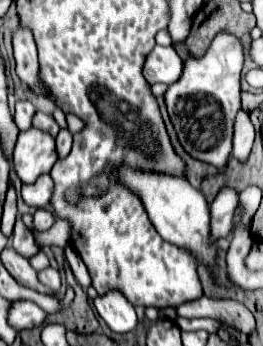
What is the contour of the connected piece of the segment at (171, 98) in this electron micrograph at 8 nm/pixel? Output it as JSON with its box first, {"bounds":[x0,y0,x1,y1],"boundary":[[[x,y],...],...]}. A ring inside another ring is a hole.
{"bounds":[164,33,242,169],"boundary":[[[220,33],[212,41],[206,55],[188,55],[186,59],[182,59],[184,69],[180,81],[172,83],[164,93],[170,121],[184,151],[198,161],[214,165],[216,169],[224,169],[232,153],[232,123],[236,113],[240,111],[242,61],[242,43],[230,33]]]}

